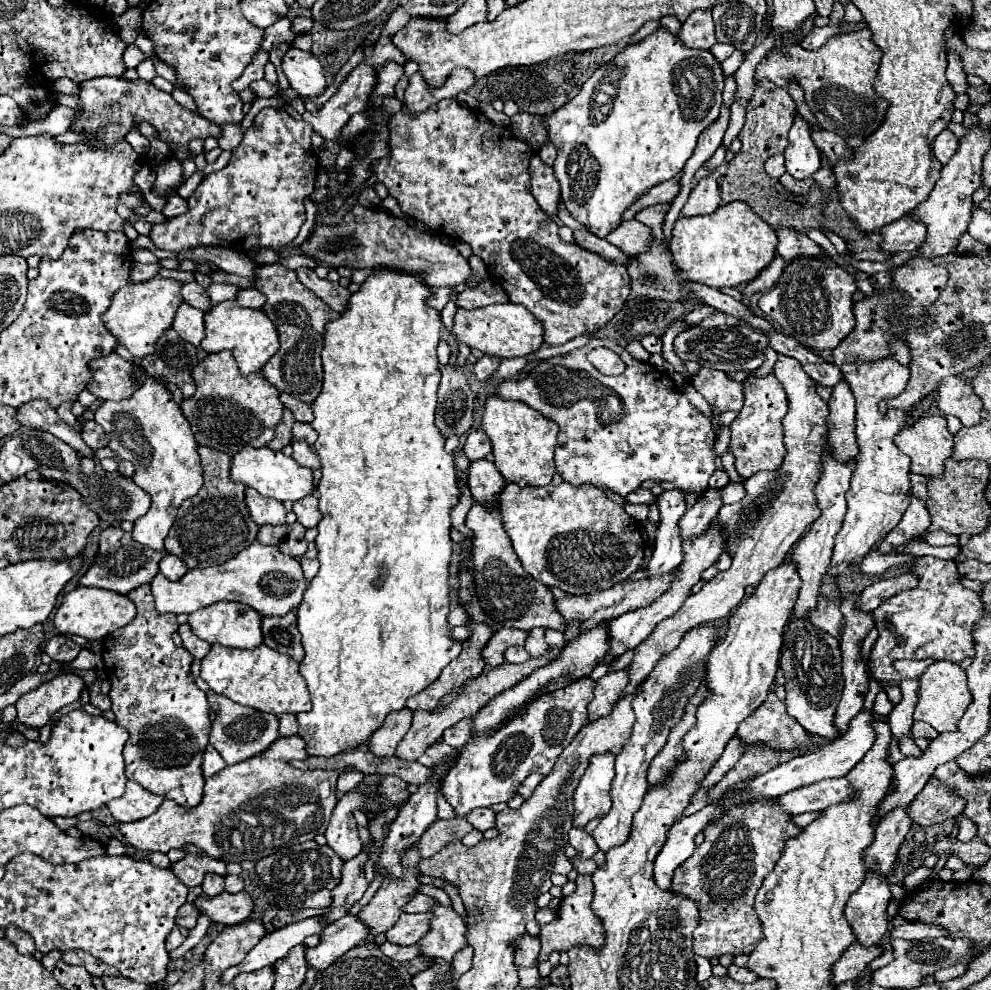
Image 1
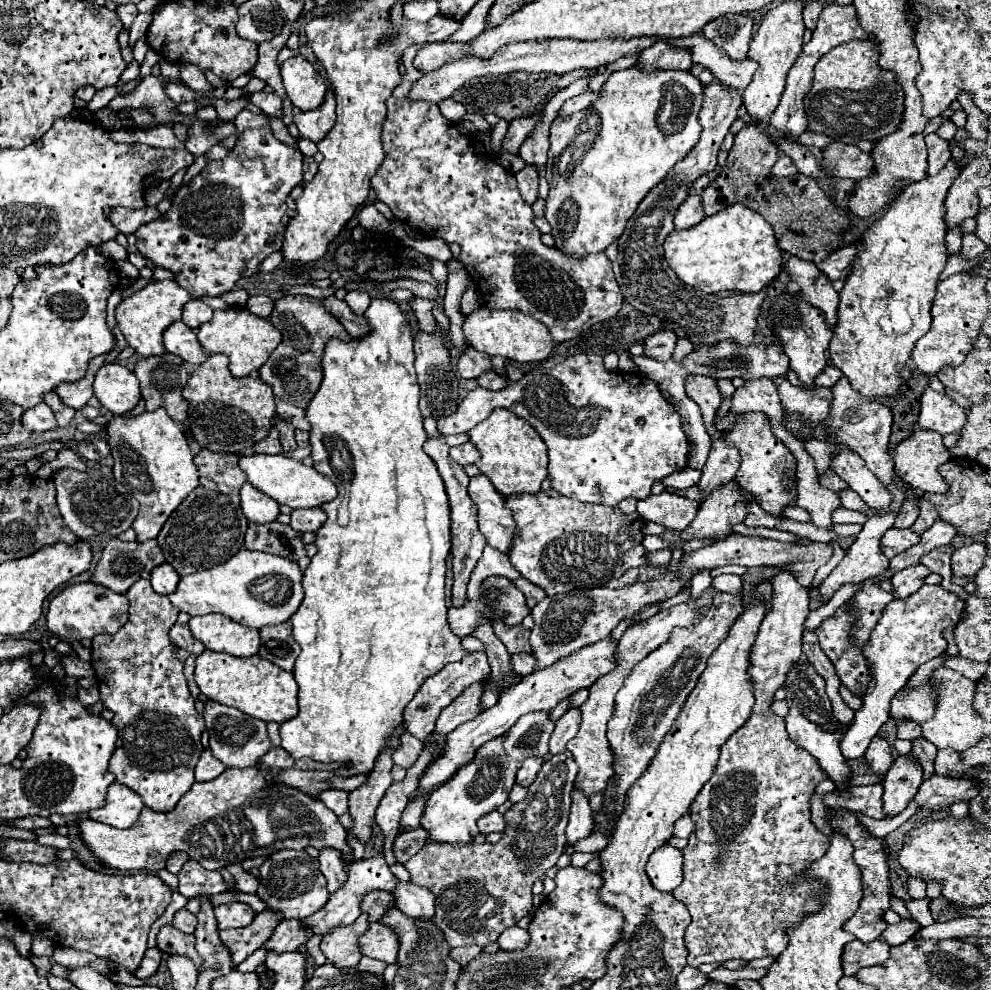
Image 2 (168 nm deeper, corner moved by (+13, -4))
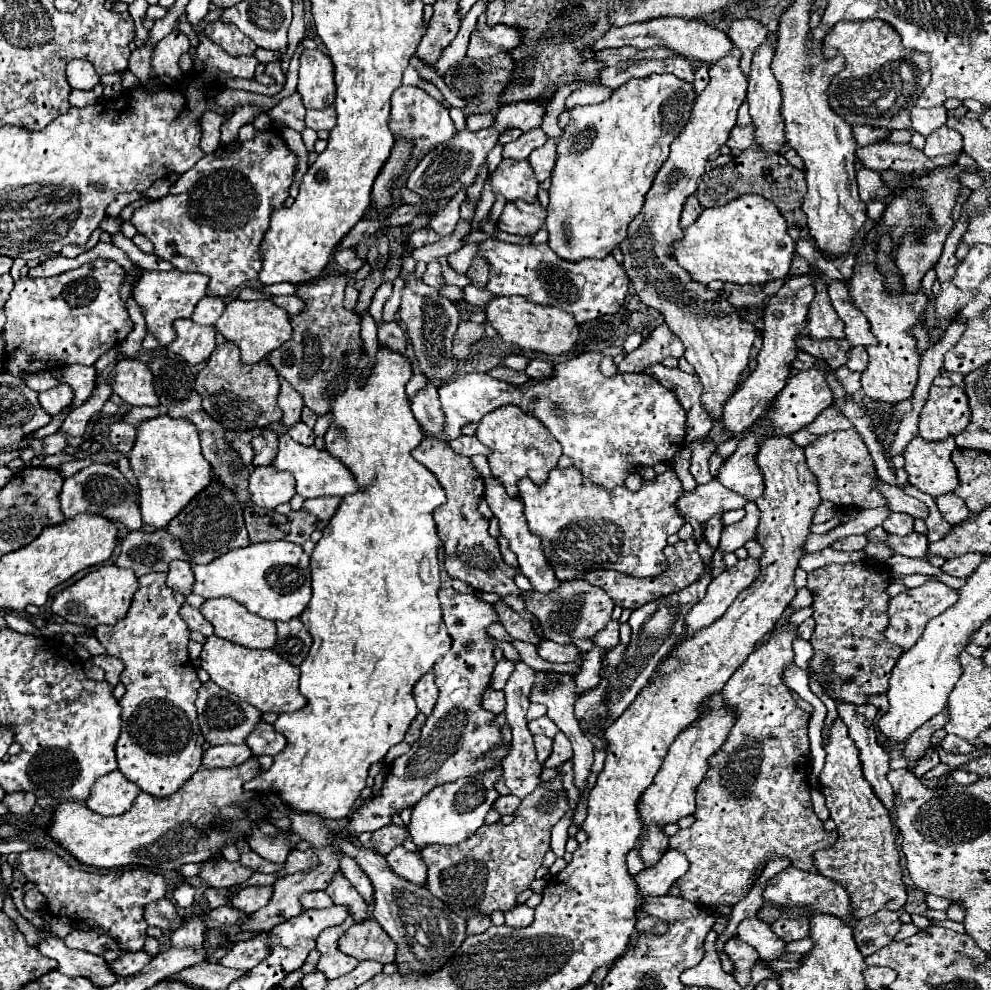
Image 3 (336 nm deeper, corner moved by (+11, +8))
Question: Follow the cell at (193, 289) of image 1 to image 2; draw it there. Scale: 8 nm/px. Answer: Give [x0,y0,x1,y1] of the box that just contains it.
[182,300,212,328]

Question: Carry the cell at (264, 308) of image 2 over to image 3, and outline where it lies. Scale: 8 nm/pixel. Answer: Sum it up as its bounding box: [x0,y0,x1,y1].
[270,296,302,314]

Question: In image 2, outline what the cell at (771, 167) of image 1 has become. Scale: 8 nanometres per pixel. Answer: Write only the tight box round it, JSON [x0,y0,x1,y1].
[772,154,798,176]

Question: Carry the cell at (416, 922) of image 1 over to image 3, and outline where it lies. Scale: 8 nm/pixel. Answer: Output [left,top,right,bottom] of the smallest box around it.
[338,918,396,964]

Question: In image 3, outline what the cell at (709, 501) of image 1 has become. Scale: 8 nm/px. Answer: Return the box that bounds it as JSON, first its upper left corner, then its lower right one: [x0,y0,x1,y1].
[722,272,814,434]

